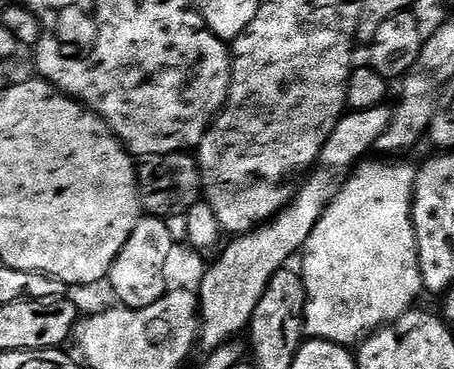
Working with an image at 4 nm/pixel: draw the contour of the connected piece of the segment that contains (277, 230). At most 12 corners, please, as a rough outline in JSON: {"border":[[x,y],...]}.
{"border":[[343,113],[294,201],[231,237],[196,291],[203,351],[249,327],[268,280],[305,247],[388,128]]}

